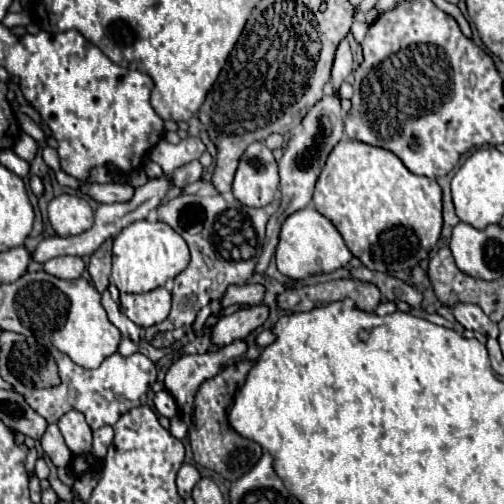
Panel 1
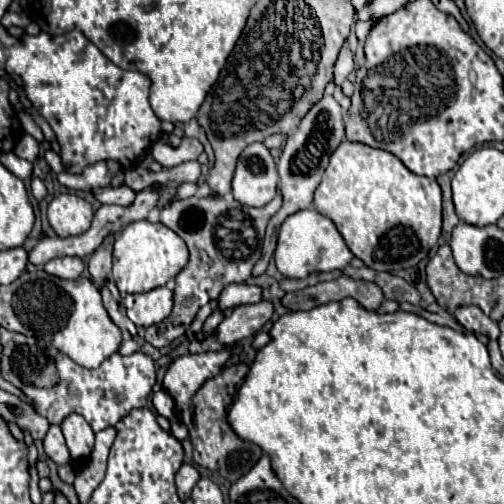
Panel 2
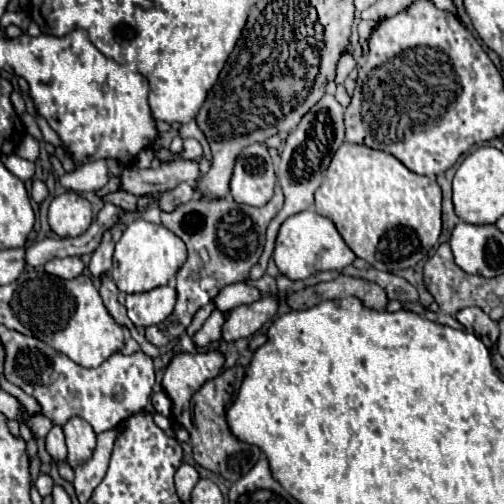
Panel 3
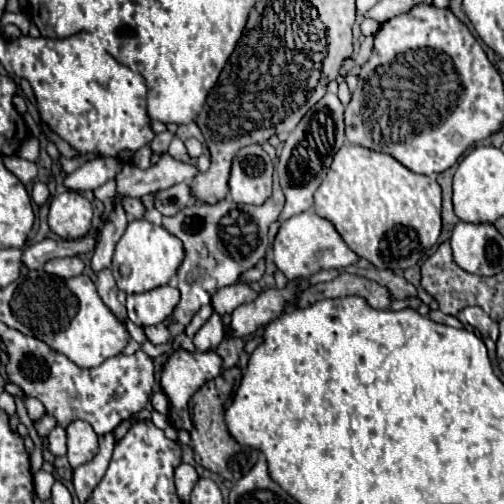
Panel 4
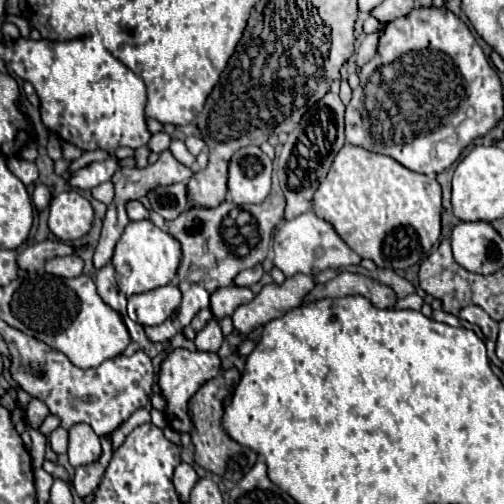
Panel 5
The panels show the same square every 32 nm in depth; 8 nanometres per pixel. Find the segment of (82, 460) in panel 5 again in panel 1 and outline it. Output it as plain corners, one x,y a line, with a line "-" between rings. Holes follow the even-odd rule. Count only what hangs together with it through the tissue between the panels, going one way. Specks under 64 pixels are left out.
78,410
66,412
58,420
58,428
66,440
66,446
72,450
72,454
88,452
88,448
92,448
92,430
86,424
82,412

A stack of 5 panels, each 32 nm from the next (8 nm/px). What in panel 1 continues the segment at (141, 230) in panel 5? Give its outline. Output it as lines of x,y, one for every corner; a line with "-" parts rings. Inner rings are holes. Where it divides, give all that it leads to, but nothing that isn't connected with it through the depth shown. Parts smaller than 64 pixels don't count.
138,220
128,224
116,238
114,238
114,248
112,248
112,282
120,292
150,292
158,286
164,286
166,280
176,278
180,272
188,268
190,262
190,252
184,242
184,238
174,232
168,224
164,222
148,222
148,220

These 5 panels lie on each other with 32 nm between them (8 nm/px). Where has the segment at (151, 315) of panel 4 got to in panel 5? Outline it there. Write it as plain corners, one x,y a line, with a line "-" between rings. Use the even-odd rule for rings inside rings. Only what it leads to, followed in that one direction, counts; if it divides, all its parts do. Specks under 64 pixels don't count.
166,284
144,294
134,294
128,298
128,316
142,326
162,324
180,304
178,286

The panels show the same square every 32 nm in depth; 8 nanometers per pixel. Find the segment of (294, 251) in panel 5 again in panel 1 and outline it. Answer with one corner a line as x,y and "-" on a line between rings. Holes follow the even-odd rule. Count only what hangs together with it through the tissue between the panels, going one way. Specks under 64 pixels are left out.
302,208
288,216
280,230
280,242
276,248
278,270
292,280
306,280
316,274
334,272
350,262
352,254
346,248
340,232
334,224
314,208

